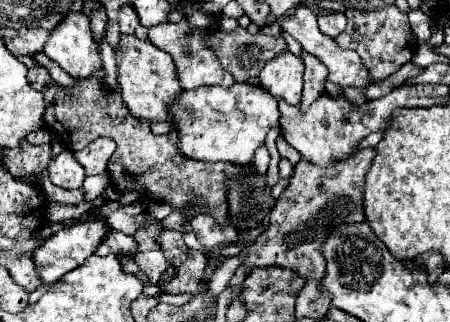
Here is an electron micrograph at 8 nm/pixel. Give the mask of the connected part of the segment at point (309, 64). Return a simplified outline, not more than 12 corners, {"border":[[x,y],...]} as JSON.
{"border":[[302,52],[306,64],[300,110],[326,92],[328,70],[316,56]]}

